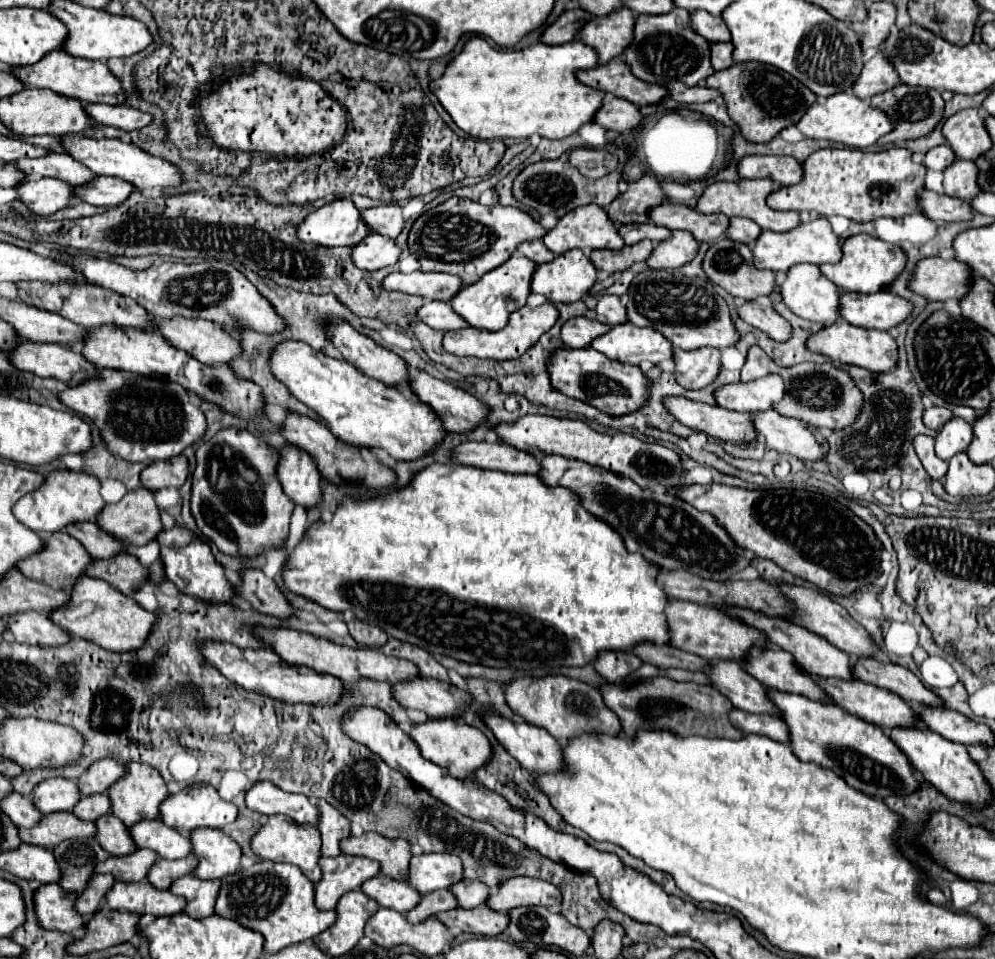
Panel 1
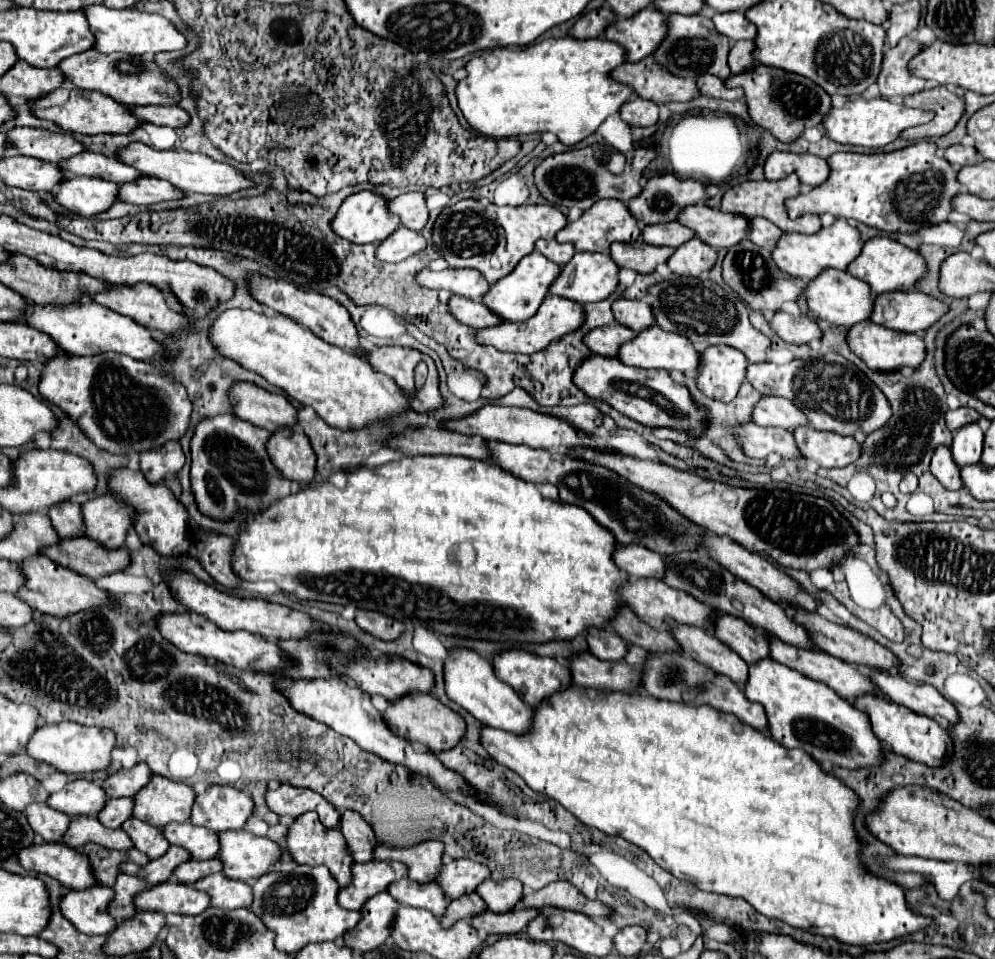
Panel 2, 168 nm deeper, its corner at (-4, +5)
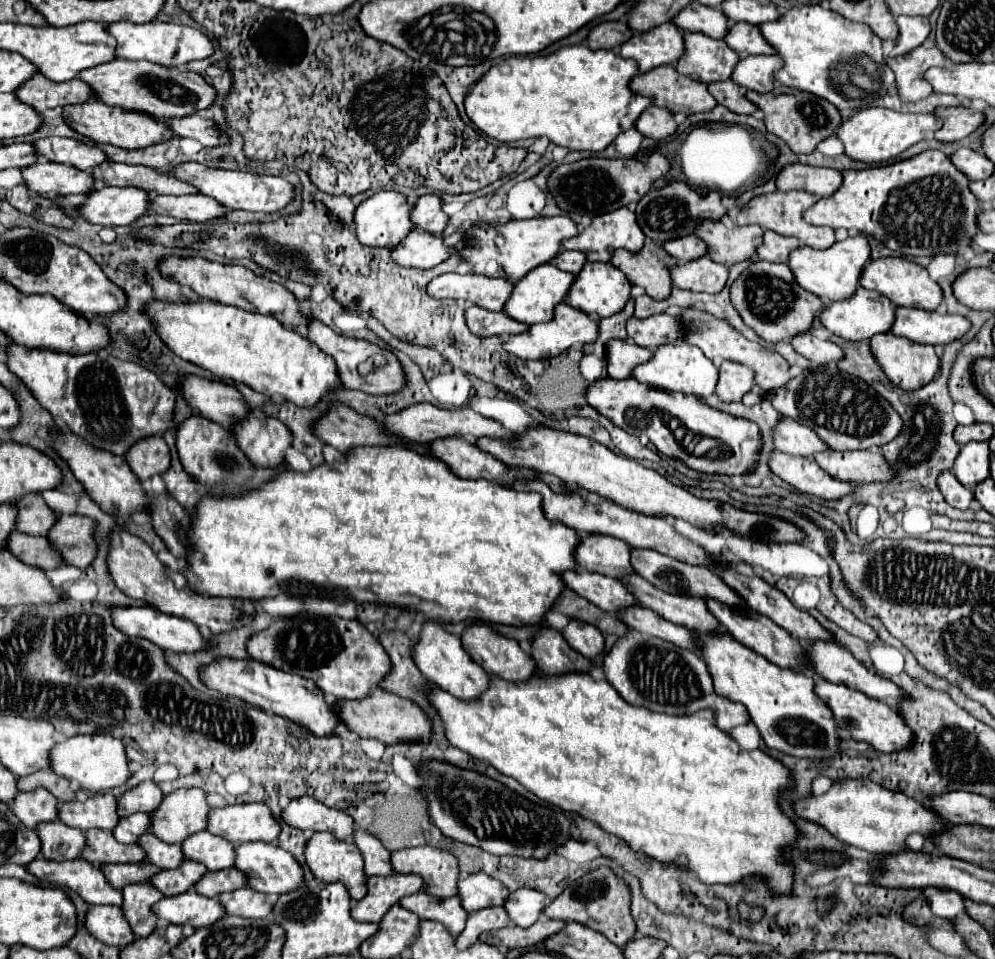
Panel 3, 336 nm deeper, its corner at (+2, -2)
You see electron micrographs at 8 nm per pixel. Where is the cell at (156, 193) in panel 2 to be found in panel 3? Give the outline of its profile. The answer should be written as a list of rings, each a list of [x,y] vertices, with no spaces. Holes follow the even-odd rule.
[[[202,193],[182,197],[150,195],[150,211],[160,215],[172,215],[178,221],[192,221],[192,223],[216,221],[228,215],[228,209],[224,205]]]

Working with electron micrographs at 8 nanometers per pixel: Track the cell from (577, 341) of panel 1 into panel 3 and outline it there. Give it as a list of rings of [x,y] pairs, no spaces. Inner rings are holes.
[[[614,339],[608,343],[608,375],[612,379],[630,379],[632,371],[650,361],[652,351],[632,341]]]

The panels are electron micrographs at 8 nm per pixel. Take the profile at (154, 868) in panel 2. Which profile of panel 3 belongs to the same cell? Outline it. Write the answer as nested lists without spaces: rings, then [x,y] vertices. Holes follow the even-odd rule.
[[[186,859],[176,869],[160,871],[156,877],[152,877],[150,883],[156,889],[160,889],[164,895],[180,895],[180,893],[190,891],[206,873],[208,873],[208,869],[202,863]]]

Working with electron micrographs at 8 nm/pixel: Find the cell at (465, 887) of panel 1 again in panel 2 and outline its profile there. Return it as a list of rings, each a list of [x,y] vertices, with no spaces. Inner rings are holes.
[[[484,880],[480,886],[476,886],[476,894],[484,898],[488,910],[492,912],[508,912],[512,910],[520,898],[522,898],[522,884],[518,880]]]

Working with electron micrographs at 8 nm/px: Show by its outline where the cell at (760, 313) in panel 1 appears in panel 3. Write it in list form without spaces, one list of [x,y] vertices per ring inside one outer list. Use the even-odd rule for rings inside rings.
[[[812,333],[796,335],[794,341],[790,341],[790,343],[792,343],[792,347],[800,355],[804,355],[810,361],[814,361],[816,365],[838,363],[840,359],[844,359],[844,351],[836,343],[832,343],[832,341],[820,341]]]

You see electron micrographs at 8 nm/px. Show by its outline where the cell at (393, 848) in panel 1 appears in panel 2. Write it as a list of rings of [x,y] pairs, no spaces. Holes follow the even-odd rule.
[[[424,840],[408,848],[392,848],[378,844],[372,852],[376,860],[398,860],[408,866],[408,878],[414,882],[432,882],[442,864],[444,844],[438,840]]]

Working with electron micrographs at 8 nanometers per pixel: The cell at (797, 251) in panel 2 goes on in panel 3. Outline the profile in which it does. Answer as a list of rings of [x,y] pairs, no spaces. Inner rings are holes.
[[[864,235],[858,237],[848,237],[844,241],[838,241],[836,245],[832,245],[830,249],[818,251],[812,247],[802,247],[792,251],[788,265],[794,271],[796,281],[808,289],[810,293],[824,297],[826,303],[834,303],[834,301],[842,301],[854,295],[854,291],[858,289],[858,281],[860,275],[866,267],[866,263],[870,261],[870,245],[868,239]]]

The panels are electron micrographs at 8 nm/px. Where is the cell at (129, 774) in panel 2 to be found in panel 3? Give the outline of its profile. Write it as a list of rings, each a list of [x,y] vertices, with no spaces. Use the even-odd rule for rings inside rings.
[[[144,781],[118,799],[118,815],[128,817],[138,811],[152,813],[154,809],[158,809],[162,799],[164,799],[162,789],[154,781]]]

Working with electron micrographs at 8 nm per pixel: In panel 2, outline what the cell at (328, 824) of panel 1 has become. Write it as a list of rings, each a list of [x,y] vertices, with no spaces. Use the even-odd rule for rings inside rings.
[[[344,810],[340,814],[340,832],[346,838],[348,852],[352,854],[354,862],[368,862],[372,860],[372,848],[378,844],[370,824],[354,810]]]

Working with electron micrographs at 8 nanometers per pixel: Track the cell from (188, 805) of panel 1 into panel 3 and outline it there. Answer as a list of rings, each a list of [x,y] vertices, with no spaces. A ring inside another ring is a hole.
[[[246,803],[212,809],[208,831],[234,841],[234,845],[248,841],[270,843],[280,835],[280,823],[274,819],[266,803]]]

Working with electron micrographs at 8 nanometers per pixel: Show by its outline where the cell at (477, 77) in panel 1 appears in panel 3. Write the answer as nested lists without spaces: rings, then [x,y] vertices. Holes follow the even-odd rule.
[[[584,45],[562,47],[548,57],[508,57],[480,77],[466,97],[466,113],[480,131],[502,143],[548,137],[552,143],[572,151],[604,151],[620,133],[632,129],[642,111],[654,101],[650,97],[634,95],[630,89],[630,81],[638,73],[638,63],[632,59],[622,59],[618,51],[592,51]]]

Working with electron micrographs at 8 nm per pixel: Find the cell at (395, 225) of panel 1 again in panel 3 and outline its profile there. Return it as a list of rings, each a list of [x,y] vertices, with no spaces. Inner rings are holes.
[[[434,193],[422,195],[414,203],[412,221],[414,221],[416,229],[426,229],[430,233],[440,235],[446,229],[446,223],[448,223],[448,215],[442,211],[440,197],[434,195]]]

